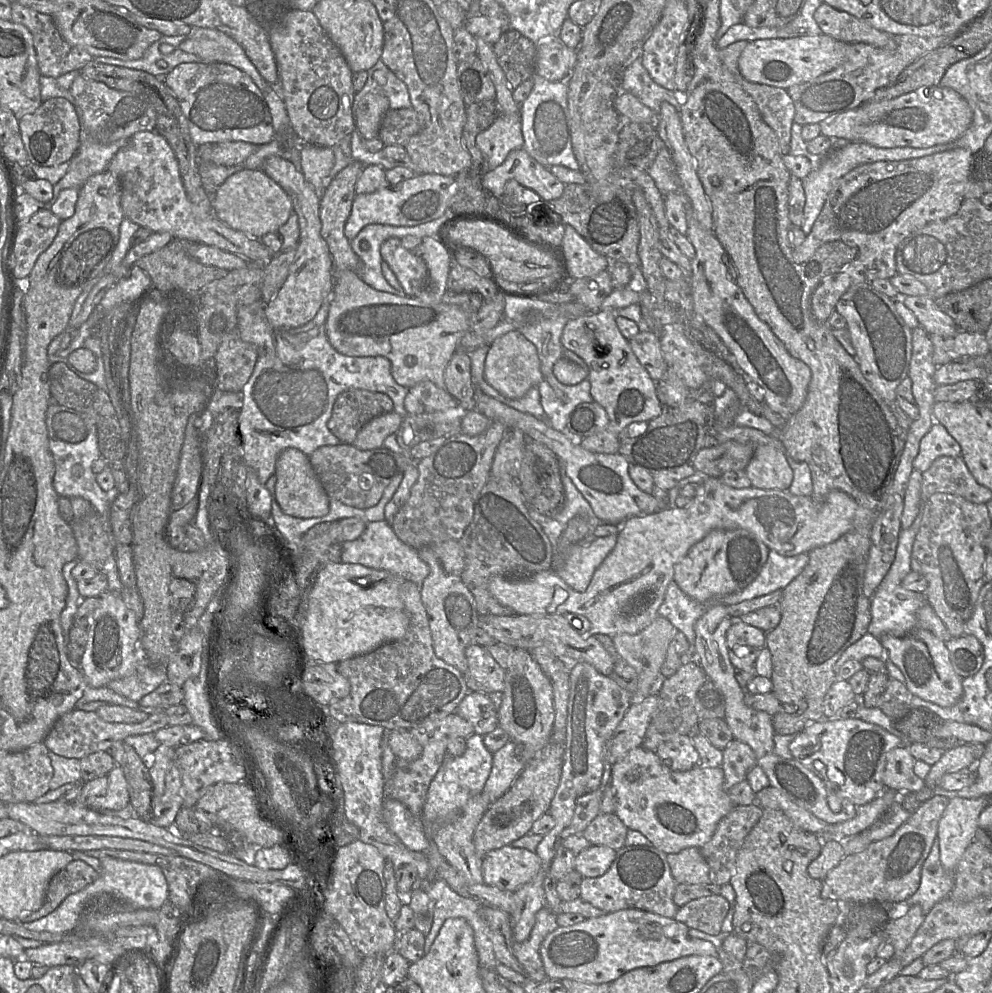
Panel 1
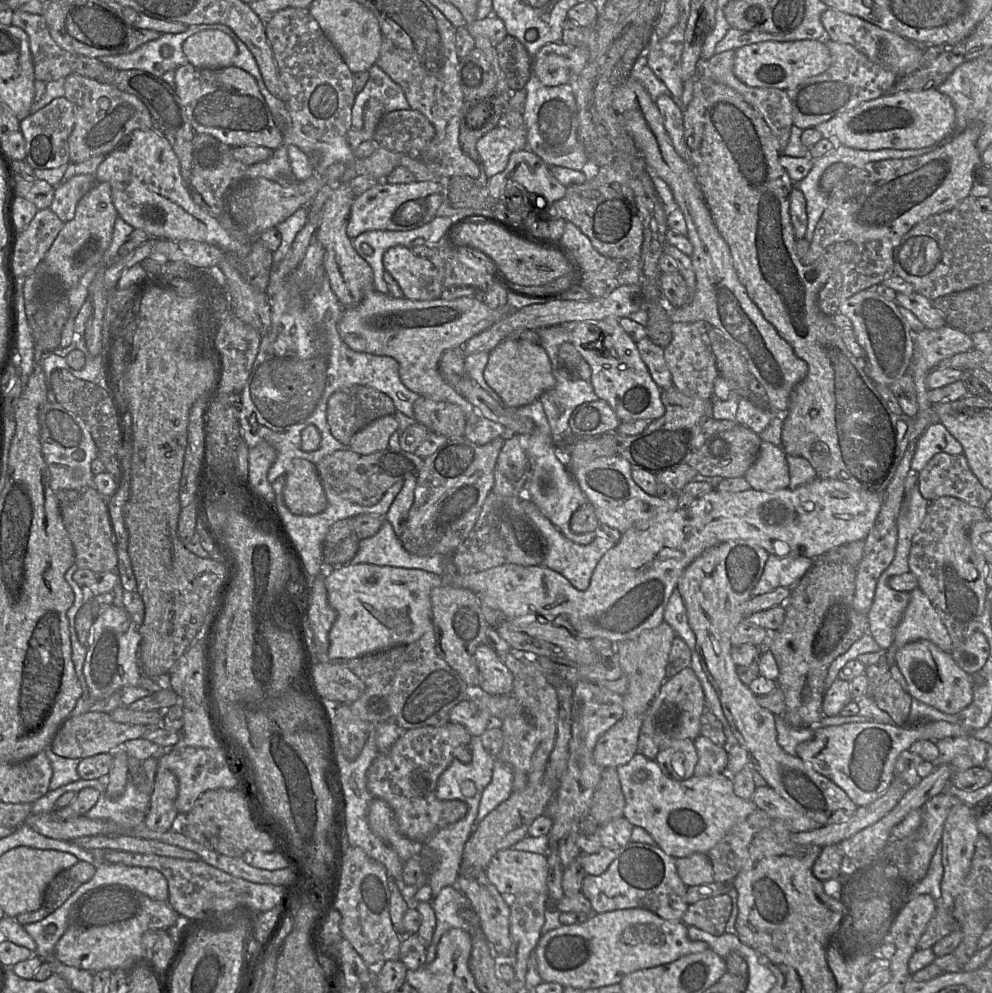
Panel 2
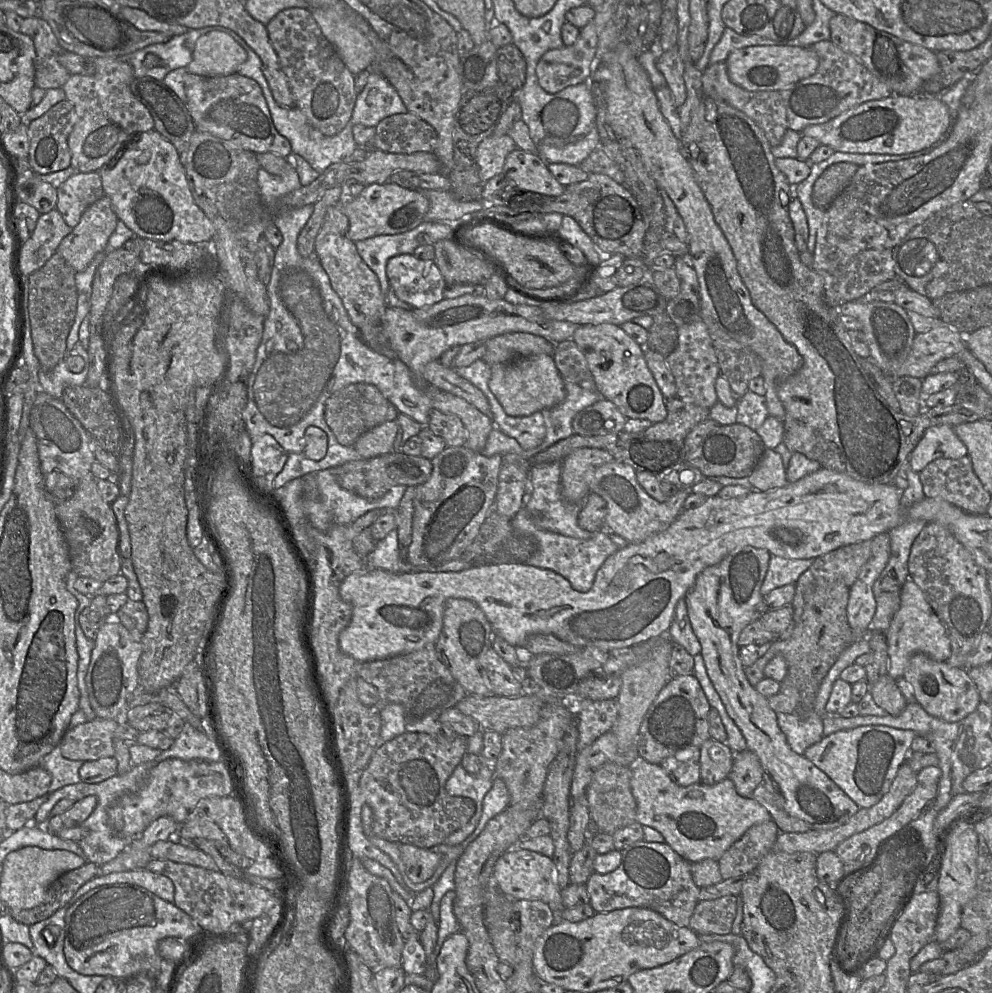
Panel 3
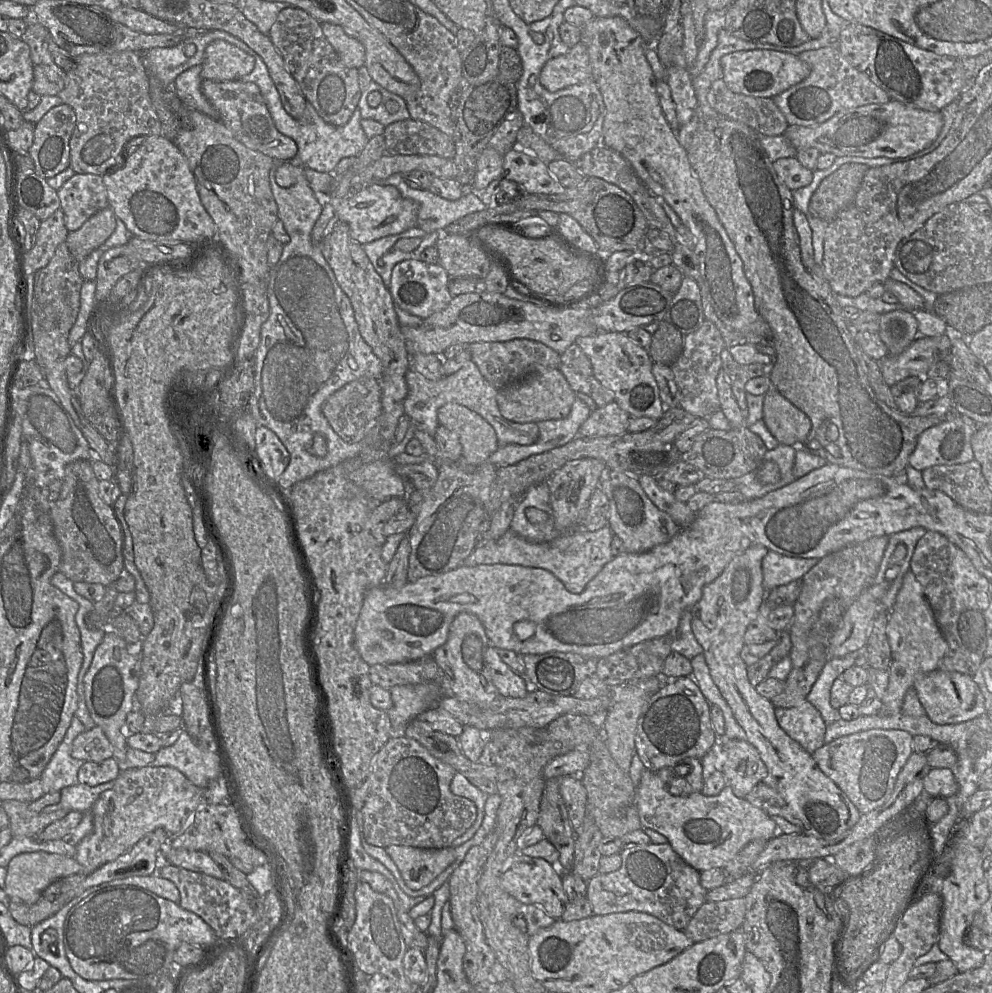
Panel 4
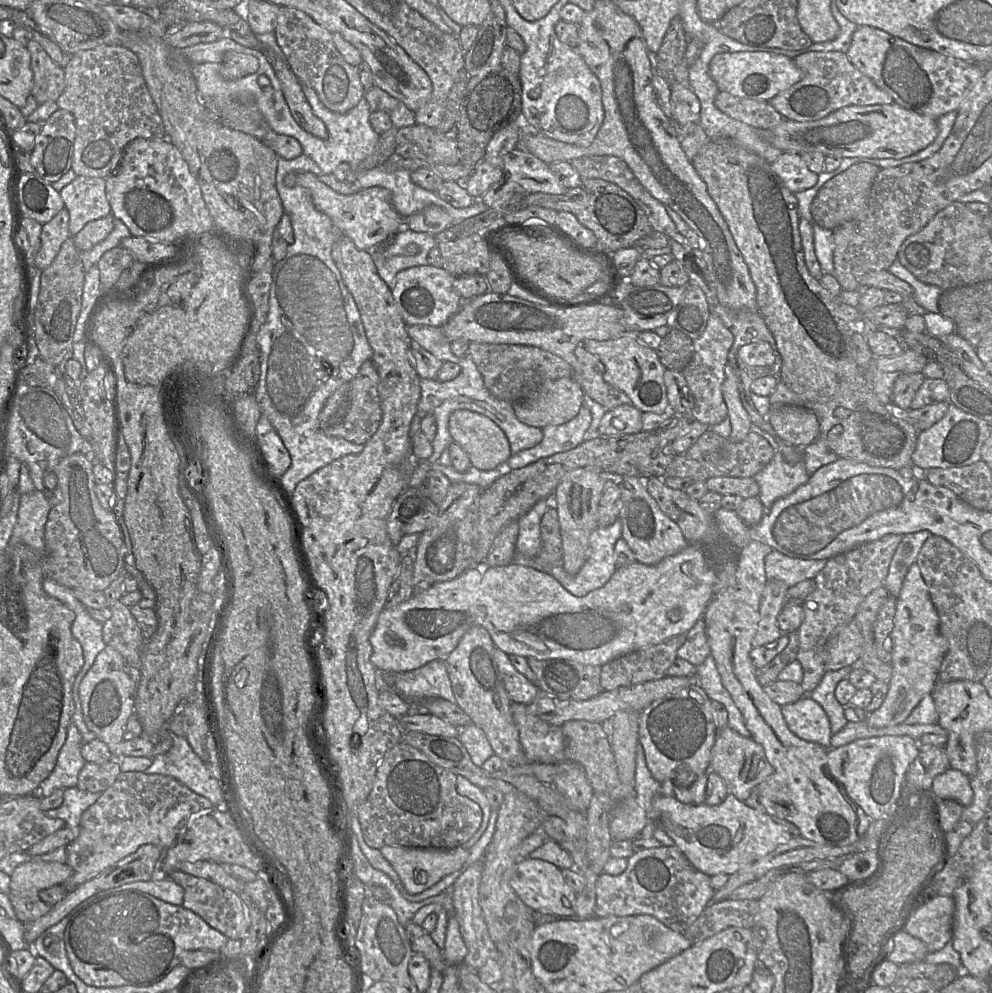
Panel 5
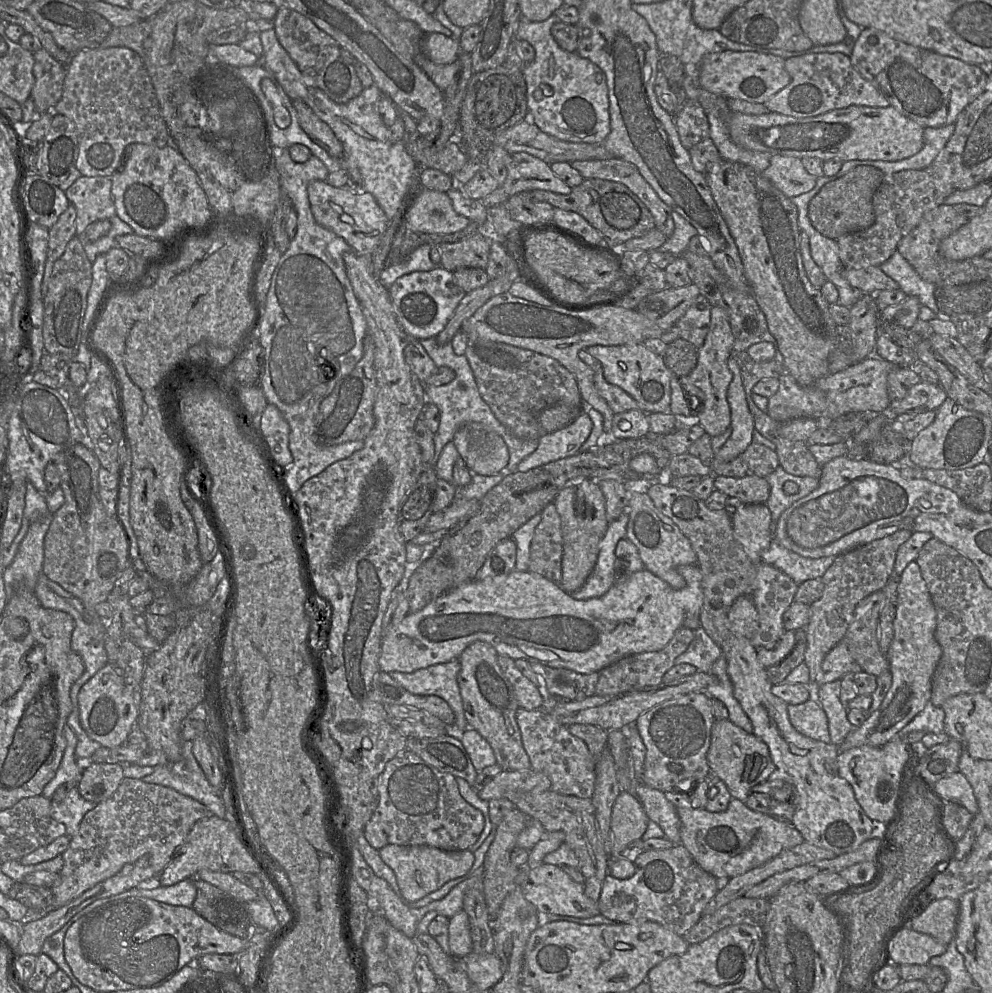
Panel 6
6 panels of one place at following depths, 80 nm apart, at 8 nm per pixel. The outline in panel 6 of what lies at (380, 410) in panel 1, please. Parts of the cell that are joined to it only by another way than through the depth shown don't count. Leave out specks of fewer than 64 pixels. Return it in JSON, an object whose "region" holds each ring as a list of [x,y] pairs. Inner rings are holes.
{"region":[[[366,335],[363,357],[349,374],[337,382],[332,392],[320,404],[315,418],[314,442],[318,446],[329,447],[349,441],[364,440],[374,426],[373,410],[376,392],[374,344]]]}

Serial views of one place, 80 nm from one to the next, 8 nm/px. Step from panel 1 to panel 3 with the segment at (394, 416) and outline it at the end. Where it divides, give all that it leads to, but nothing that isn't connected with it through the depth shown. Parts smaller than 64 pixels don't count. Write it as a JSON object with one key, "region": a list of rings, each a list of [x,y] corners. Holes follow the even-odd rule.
{"region":[[[396,420],[384,422],[359,436],[353,447],[363,459],[391,453],[397,430]]]}

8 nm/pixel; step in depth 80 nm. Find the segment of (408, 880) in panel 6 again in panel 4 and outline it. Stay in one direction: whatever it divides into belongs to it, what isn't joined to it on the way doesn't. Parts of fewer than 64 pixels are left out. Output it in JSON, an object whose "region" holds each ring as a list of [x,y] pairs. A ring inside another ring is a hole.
{"region":[[[392,845],[385,850],[398,867],[405,884],[413,890],[429,885],[455,860],[453,847],[423,849]]]}

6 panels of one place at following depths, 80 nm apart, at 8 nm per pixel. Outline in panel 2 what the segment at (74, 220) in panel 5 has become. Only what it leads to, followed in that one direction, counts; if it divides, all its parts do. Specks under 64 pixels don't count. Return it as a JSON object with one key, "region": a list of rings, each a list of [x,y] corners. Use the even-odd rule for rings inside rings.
{"region":[[[81,174],[55,187],[54,199],[49,207],[62,222],[71,221],[81,198],[97,183],[95,175]]]}

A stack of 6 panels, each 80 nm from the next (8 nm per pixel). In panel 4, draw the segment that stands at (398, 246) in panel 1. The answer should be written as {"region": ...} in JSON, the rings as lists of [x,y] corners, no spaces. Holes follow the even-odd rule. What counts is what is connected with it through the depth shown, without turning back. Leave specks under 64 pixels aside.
{"region":[[[405,260],[393,267],[389,291],[396,306],[425,319],[447,307],[453,299],[448,290],[452,278],[439,264],[426,264],[420,260]]]}

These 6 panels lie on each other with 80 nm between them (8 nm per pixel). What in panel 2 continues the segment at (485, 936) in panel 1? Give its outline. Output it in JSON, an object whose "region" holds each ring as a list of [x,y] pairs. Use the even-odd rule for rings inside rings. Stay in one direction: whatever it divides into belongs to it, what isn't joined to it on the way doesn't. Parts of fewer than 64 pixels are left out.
{"region":[[[456,886],[444,887],[430,903],[436,915],[436,928],[426,948],[425,964],[434,961],[438,943],[446,931],[462,928],[470,933],[470,924],[461,916],[461,910],[471,908],[471,903]]]}

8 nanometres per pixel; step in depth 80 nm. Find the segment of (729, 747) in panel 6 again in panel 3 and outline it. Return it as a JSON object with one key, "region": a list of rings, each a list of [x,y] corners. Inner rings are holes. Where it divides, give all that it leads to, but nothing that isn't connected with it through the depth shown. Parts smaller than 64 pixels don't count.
{"region":[[[748,749],[735,752],[728,778],[738,795],[751,798],[753,790],[763,781],[763,769],[758,757]]]}

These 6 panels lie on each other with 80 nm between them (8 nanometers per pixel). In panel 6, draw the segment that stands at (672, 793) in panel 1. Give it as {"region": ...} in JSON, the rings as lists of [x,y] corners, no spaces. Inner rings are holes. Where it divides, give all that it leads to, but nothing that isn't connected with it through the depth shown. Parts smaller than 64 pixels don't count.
{"region":[[[733,797],[727,809],[722,812],[684,807],[676,810],[681,823],[681,844],[695,862],[715,878],[733,878],[744,874],[777,856],[782,850],[805,841],[790,822],[753,811],[743,801]]]}

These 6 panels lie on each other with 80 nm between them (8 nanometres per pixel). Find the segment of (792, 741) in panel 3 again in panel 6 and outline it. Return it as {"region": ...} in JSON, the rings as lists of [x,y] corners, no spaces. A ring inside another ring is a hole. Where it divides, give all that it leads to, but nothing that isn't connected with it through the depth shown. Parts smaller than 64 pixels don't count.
{"region":[[[811,699],[801,704],[789,704],[787,707],[789,721],[802,735],[832,743],[826,713],[817,701]]]}

